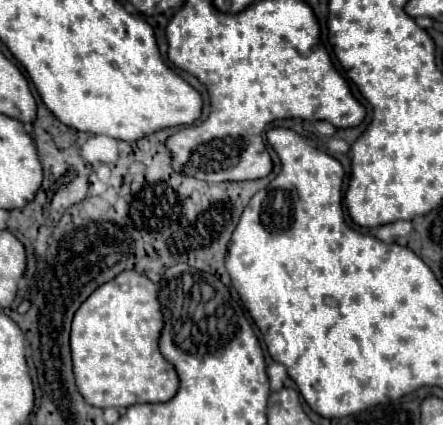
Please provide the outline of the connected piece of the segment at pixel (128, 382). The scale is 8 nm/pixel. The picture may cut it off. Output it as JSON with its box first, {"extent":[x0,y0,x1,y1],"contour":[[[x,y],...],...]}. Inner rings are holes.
{"extent":[70,272,178,408],"contour":[[[122,272],[114,280],[98,286],[78,308],[70,330],[72,368],[78,392],[82,398],[98,408],[128,408],[144,402],[166,402],[178,390],[178,374],[158,350],[158,336],[162,330],[162,312],[158,308],[158,286],[136,272]]]}

